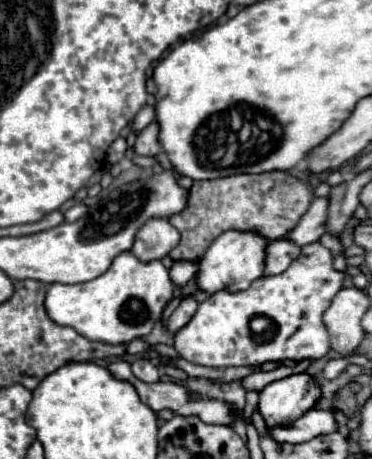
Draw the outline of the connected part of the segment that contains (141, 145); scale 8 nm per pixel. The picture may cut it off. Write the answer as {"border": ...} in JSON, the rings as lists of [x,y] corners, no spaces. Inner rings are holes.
{"border":[[[152,122],[150,126],[146,126],[138,134],[136,144],[134,144],[134,150],[140,156],[156,156],[156,154],[162,152],[162,146],[158,144],[158,124],[156,122]]]}

